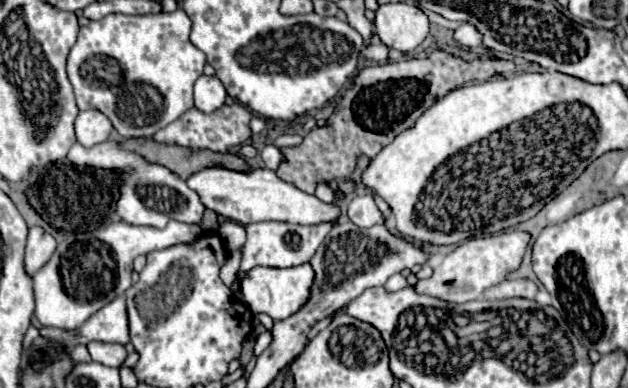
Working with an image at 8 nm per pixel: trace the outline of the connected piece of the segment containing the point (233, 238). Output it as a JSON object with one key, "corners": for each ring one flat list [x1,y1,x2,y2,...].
{"corners":[[224,221,224,223,220,225,218,233,220,233,220,237,222,237,222,241,226,243,226,247,228,247,230,253,234,253,234,251,238,251,238,249,244,247,246,233,244,233,244,227,242,227,242,225,236,225,236,223,232,223,232,221]]}

